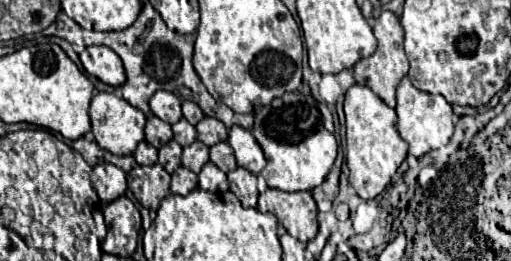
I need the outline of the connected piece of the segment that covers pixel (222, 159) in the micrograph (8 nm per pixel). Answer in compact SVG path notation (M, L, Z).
M216 143L210 147L210 161L220 167L224 173L236 169L236 159L234 159L234 151L228 143Z

